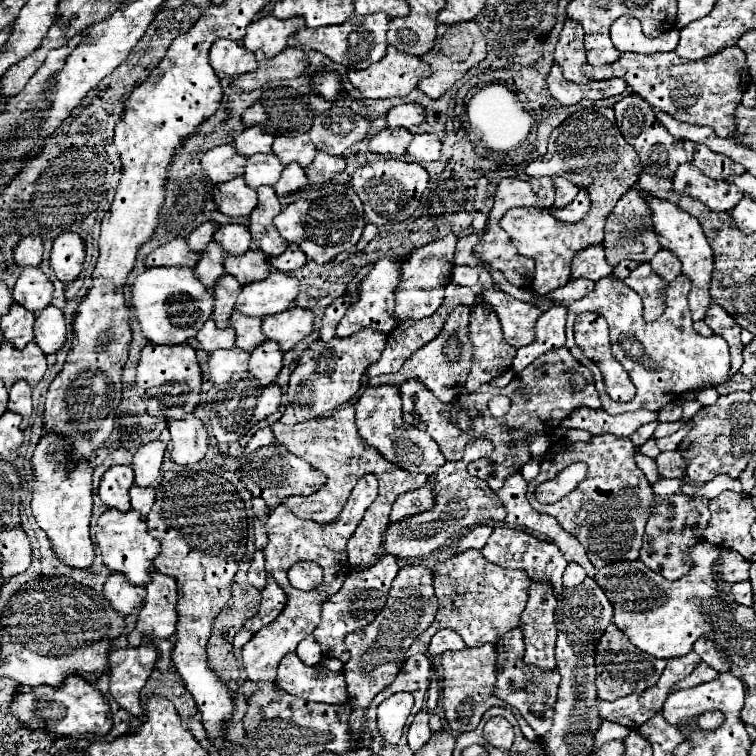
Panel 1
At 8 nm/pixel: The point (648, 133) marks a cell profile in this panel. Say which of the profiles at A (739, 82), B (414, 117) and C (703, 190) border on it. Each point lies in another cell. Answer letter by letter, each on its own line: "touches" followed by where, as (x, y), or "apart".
A: touches (644, 99)
B: apart
C: touches (680, 166)

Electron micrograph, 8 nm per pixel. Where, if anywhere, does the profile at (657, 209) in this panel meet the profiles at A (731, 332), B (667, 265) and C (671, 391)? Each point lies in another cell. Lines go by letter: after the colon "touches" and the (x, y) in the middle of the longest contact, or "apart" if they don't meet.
A: touches (706, 311)
B: touches (675, 255)
C: touches (687, 296)

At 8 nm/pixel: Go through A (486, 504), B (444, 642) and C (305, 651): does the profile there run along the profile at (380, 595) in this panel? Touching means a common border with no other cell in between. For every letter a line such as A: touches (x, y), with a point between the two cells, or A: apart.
A: touches (391, 554)
B: apart
C: touches (319, 644)

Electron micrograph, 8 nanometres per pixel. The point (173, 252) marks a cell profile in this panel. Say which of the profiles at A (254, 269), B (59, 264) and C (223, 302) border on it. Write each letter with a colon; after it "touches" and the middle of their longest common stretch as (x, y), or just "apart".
A: apart
B: apart
C: apart

